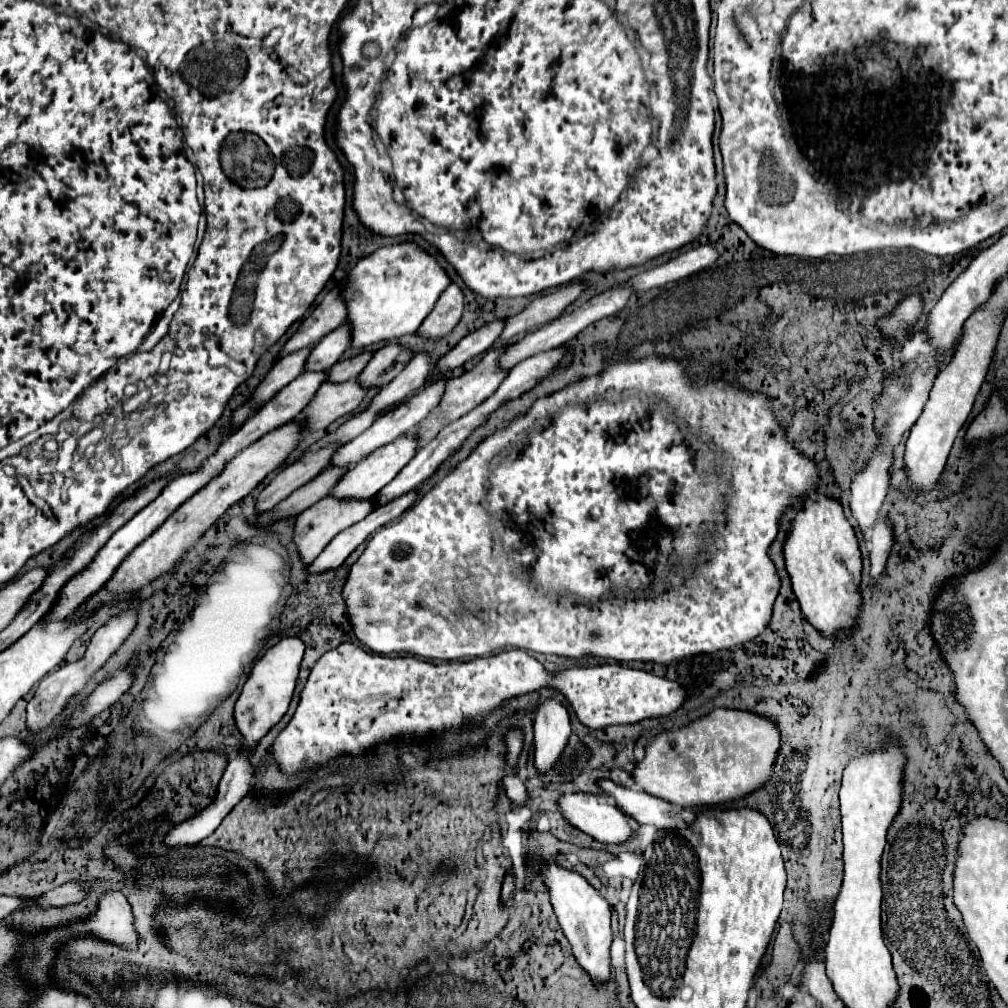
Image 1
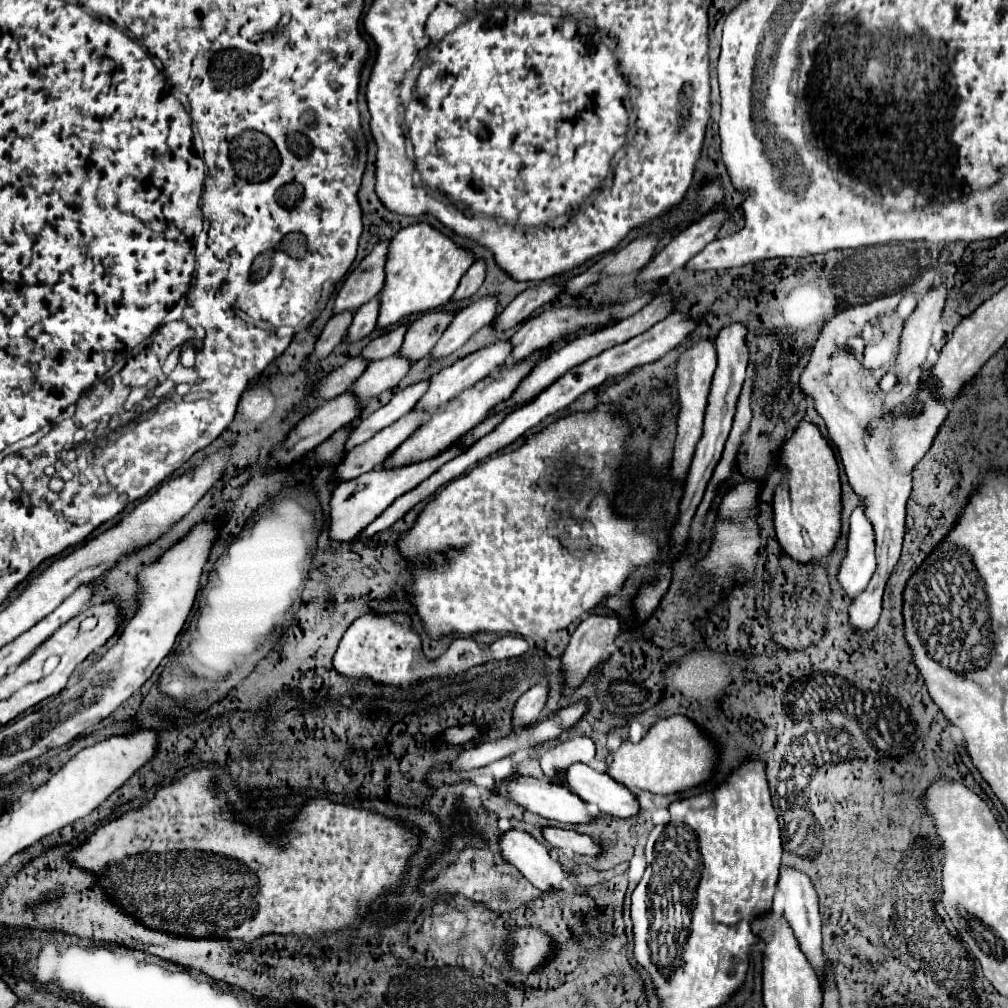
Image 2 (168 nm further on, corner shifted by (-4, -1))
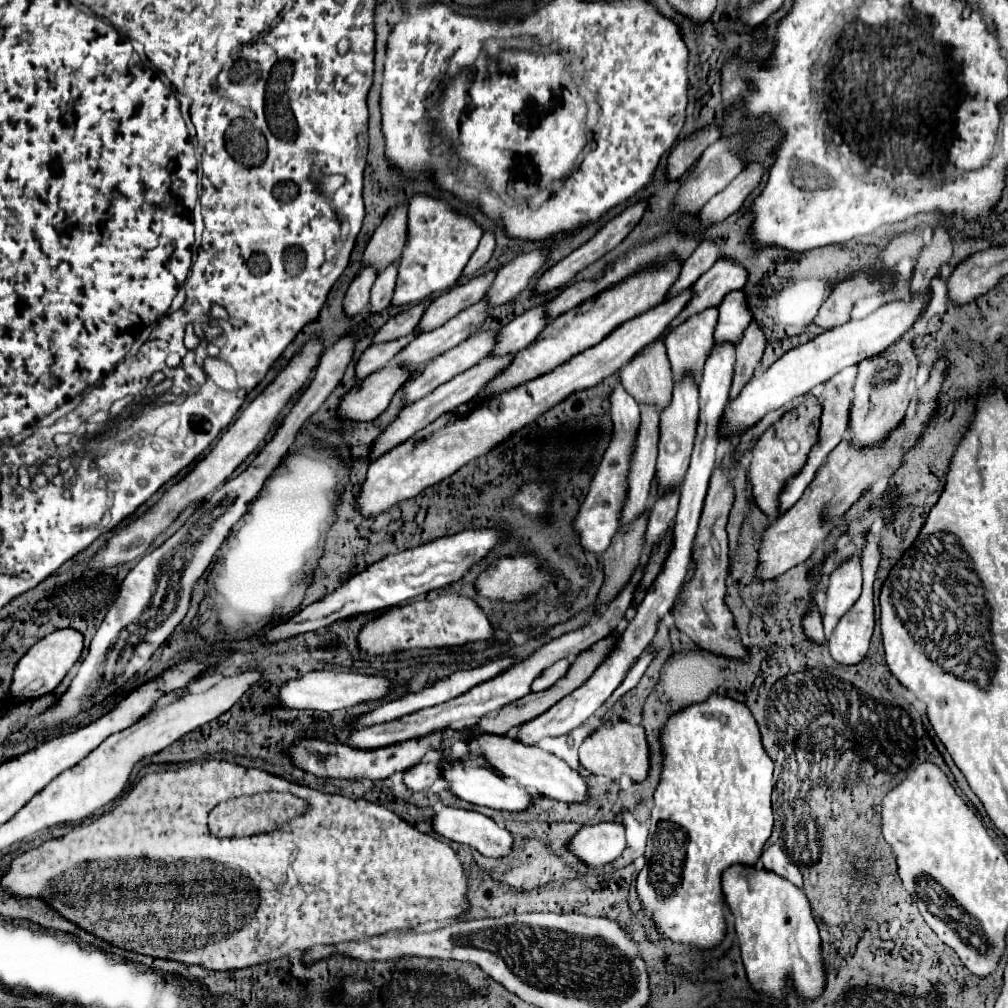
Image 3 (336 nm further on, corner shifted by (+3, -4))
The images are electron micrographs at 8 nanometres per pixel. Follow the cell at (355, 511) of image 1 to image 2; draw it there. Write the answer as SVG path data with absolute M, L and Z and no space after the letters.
M520 403L520 405L512 405L492 417L486 417L482 423L478 423L474 429L470 429L468 433L464 433L464 437L456 439L448 449L440 451L436 457L430 457L430 459L424 459L424 461L418 461L418 463L412 463L412 465L404 465L404 467L396 467L396 469L372 469L360 477L356 477L354 481L344 481L336 487L334 495L332 495L332 501L330 501L330 507L332 507L332 527L330 527L330 539L332 541L350 541L354 539L360 531L364 531L376 517L380 517L380 513L384 513L386 507L390 507L400 495L412 491L416 485L420 485L424 479L428 479L432 473L436 473L444 463L448 463L450 459L458 457L460 453L464 453L470 445L474 445L480 437L488 435L490 429L496 429L496 425L500 425L500 419L504 419L510 411L516 411L520 407L524 407L526 403Z

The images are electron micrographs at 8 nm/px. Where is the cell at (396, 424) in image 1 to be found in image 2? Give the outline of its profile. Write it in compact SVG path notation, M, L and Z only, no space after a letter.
M508 339L508 341L496 341L496 343L488 345L488 347L482 347L482 349L474 351L474 353L466 355L464 359L458 359L452 367L446 367L446 369L442 369L438 375L432 377L432 385L430 385L428 393L418 401L418 405L424 407L426 411L428 411L428 409L430 409L430 411L438 409L440 405L448 403L448 401L450 401L454 395L458 395L460 391L472 387L474 383L478 383L480 379L484 379L484 377L488 377L492 371L496 371L500 365L508 363L510 357L512 357L512 341Z

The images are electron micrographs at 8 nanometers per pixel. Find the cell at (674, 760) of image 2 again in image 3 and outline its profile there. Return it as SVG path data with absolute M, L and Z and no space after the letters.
M617 722L613 728L599 728L579 748L579 762L591 774L601 774L611 780L619 780L627 774L635 784L641 784L649 776L649 744L643 726L631 726L629 722Z

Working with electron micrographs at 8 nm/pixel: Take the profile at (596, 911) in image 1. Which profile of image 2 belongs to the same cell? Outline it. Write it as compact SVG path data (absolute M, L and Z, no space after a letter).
M510 829L500 833L498 849L500 855L504 855L504 861L514 865L534 887L542 891L560 889L562 881L568 877L564 867L550 857L548 849L526 831Z

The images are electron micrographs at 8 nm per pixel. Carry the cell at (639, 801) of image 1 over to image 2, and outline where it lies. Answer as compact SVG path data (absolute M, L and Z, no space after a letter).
M572 763L558 781L570 791L578 793L582 801L590 803L600 813L614 817L632 817L640 809L636 797L624 785L584 763Z

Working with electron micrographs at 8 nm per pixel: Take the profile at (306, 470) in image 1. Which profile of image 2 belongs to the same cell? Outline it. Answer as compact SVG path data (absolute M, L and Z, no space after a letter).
M424 379L424 381L416 381L416 383L412 383L412 385L396 391L388 405L384 405L382 409L378 409L370 417L366 417L350 433L350 439L346 441L346 449L350 451L352 447L368 441L374 433L378 433L380 429L384 429L384 427L392 425L394 421L398 421L400 417L404 417L404 413L412 411L414 405L420 401L420 397L428 391L428 387L430 387L430 379Z

